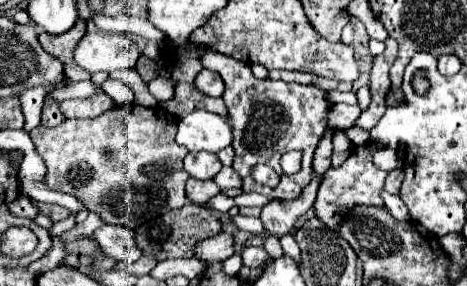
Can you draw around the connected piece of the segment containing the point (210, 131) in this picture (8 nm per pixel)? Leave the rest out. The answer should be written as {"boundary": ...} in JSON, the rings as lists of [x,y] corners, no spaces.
{"boundary":[[[198,109],[178,121],[176,143],[188,151],[218,153],[232,143],[232,129],[216,113]]]}

